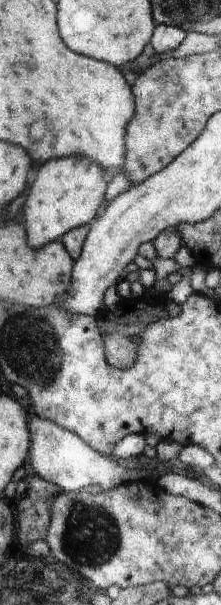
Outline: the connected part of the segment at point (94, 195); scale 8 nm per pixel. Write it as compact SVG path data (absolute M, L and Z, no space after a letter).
M68 156L42 164L22 207L26 244L38 250L61 240L70 230L90 224L105 205L106 190L102 168L88 158Z

